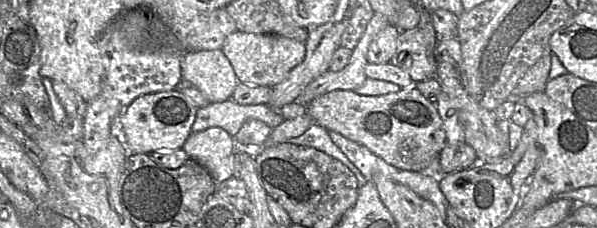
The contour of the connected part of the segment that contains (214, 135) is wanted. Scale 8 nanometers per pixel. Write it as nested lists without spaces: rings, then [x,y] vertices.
[[[210,127],[191,132],[182,148],[189,158],[204,166],[217,183],[233,176],[232,155],[237,144],[224,129]]]

